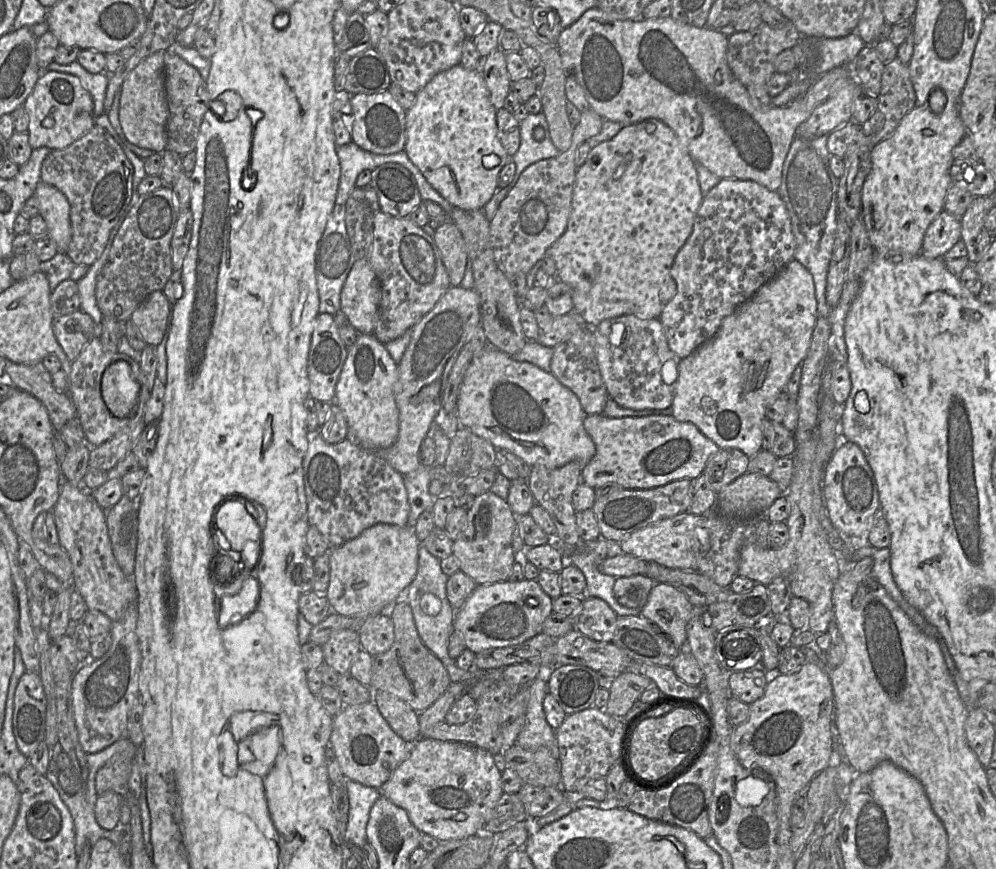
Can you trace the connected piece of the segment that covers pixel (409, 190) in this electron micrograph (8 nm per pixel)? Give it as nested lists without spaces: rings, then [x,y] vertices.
[[[386,163],[372,172],[370,186],[375,190],[380,210],[398,218],[409,217],[422,203],[413,175],[398,163]]]

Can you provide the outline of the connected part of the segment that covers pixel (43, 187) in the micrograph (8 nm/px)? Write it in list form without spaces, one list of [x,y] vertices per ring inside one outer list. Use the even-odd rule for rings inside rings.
[[[42,181],[33,195],[39,202],[39,215],[46,223],[48,237],[54,241],[59,253],[66,254],[71,241],[70,205],[66,196]]]

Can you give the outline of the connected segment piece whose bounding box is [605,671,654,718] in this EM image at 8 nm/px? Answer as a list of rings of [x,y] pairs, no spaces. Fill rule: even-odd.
[[[633,671],[619,674],[609,689],[609,700],[605,712],[617,718],[625,717],[633,704],[652,683],[654,682],[650,678]]]

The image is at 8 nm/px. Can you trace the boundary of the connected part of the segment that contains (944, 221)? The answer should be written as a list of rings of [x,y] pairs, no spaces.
[[[943,210],[926,229],[921,254],[929,259],[943,258],[961,239],[960,219]]]

